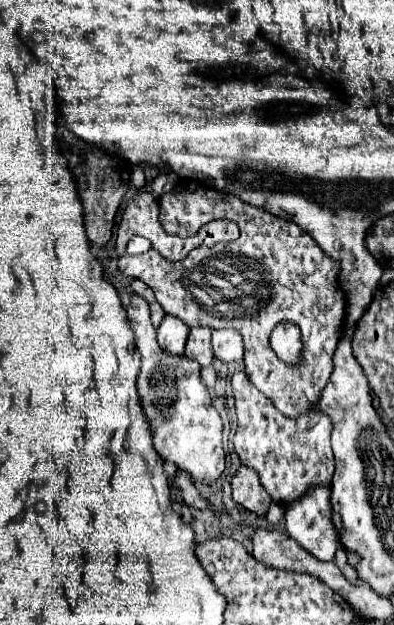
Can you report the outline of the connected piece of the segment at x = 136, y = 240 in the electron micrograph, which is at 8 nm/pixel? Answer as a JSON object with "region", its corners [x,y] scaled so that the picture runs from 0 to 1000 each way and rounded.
{"region":[[[335,379],[335,382],[325,386],[325,398],[320,398],[320,405],[330,405],[330,408],[350,408],[350,405],[371,405],[376,398],[386,398],[386,389],[381,389],[376,382],[365,382],[365,379]]]}

